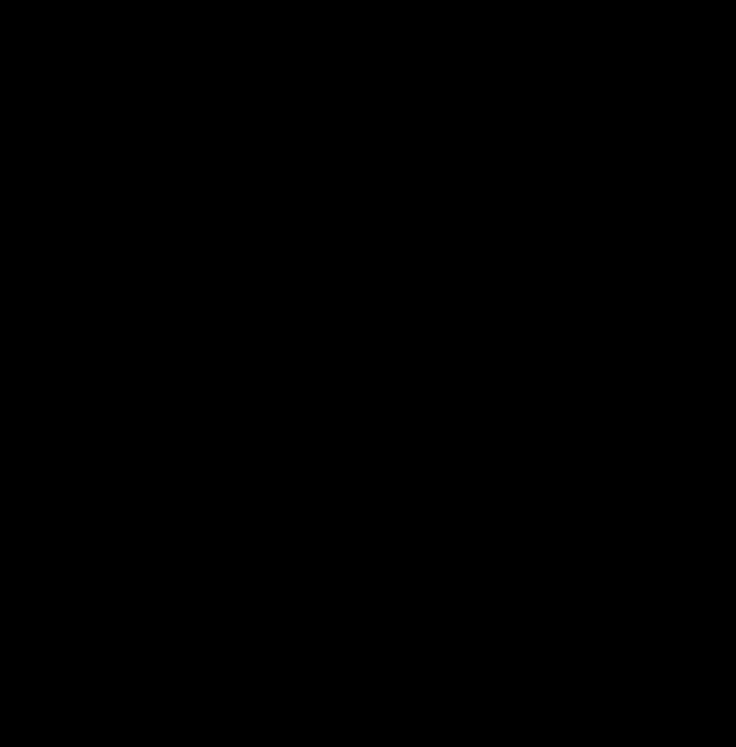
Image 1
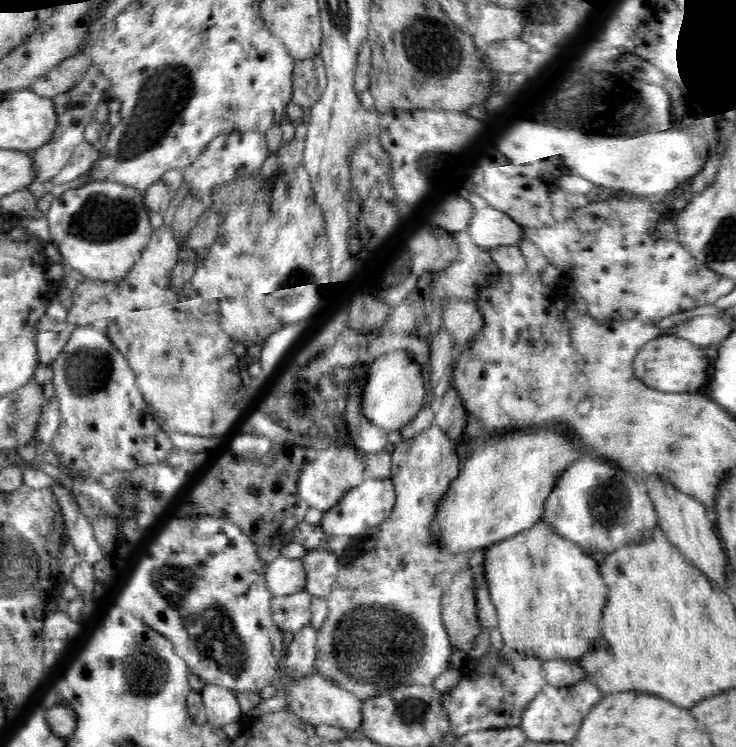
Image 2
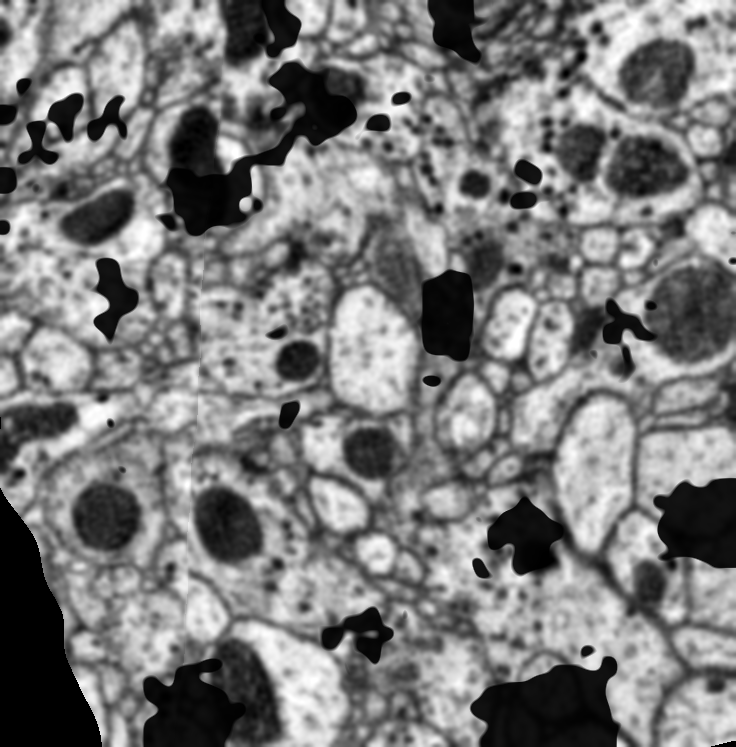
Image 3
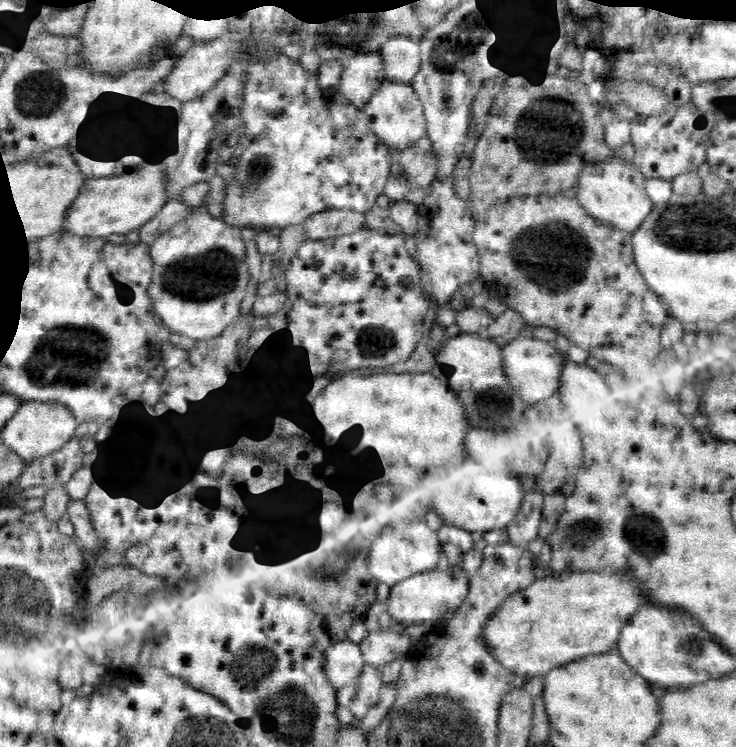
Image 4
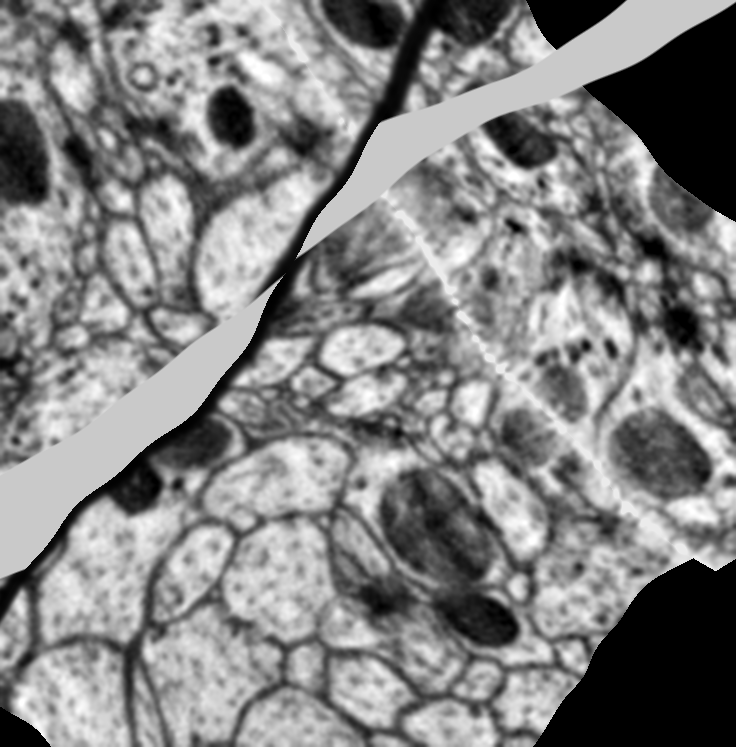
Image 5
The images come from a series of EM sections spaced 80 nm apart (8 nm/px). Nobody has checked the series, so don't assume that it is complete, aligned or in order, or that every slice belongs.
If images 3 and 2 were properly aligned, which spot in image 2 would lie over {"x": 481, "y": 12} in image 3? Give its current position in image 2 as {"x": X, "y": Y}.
{"x": 38, "y": 564}

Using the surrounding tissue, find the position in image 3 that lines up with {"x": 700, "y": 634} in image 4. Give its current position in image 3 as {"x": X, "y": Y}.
{"x": 639, "y": 592}

